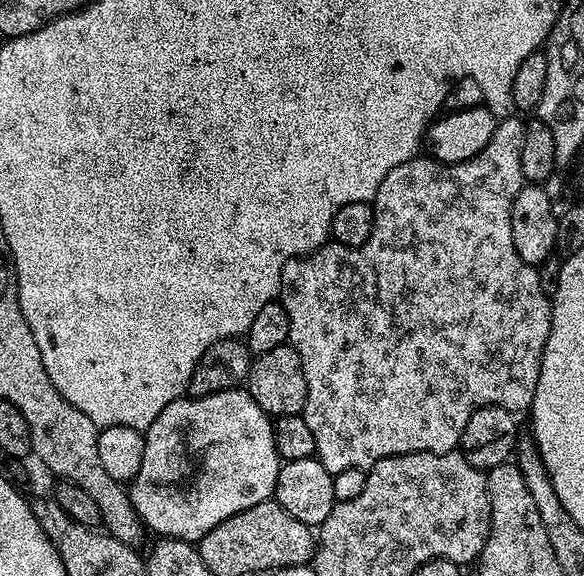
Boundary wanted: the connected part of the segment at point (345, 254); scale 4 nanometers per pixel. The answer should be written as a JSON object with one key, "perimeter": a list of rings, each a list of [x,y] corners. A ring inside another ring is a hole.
{"perimeter":[[[507,117],[496,124],[493,139],[489,139],[483,150],[469,161],[445,165],[430,155],[416,155],[411,161],[401,163],[401,167],[393,167],[393,171],[381,179],[381,187],[373,202],[373,231],[365,244],[350,249],[328,243],[306,257],[290,257],[285,263],[277,300],[285,307],[285,315],[289,315],[289,344],[297,351],[305,371],[307,398],[301,416],[305,423],[309,423],[309,431],[313,431],[313,443],[319,460],[331,474],[350,469],[366,471],[382,457],[402,453],[452,452],[459,445],[465,423],[469,423],[469,415],[473,415],[473,411],[486,405],[512,411],[530,410],[534,406],[542,355],[551,330],[552,298],[541,289],[538,268],[525,263],[521,255],[517,255],[517,247],[513,247],[511,212],[525,184],[523,152],[526,138],[526,124],[515,117]]]}

